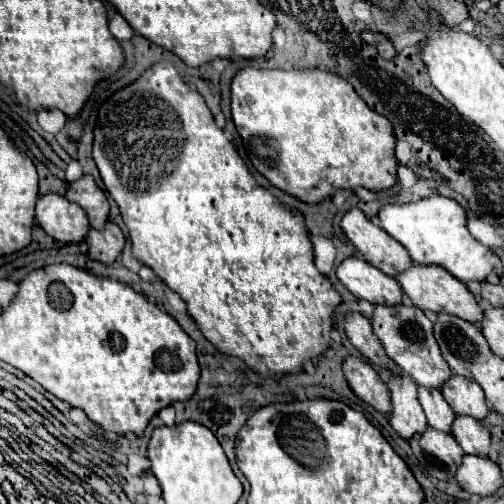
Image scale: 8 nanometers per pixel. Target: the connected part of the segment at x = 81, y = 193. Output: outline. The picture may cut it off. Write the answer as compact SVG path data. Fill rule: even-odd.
M84 174L76 182L70 182L68 190L66 190L66 198L84 208L92 228L100 230L104 226L104 222L108 220L108 212L110 212L108 198L96 186L96 182L90 174Z

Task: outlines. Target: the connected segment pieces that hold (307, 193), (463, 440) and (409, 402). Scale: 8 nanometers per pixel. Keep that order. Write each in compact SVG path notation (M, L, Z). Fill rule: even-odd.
M240 68L230 82L230 108L238 134L244 140L246 152L254 168L266 176L280 190L300 198L302 202L322 202L332 196L334 190L354 190L358 186L368 190L386 190L396 182L396 156L394 156L394 132L386 116L376 114L354 92L352 84L342 80L336 72L324 72L320 68L304 70L260 70Z
M456 416L452 424L452 436L466 454L488 456L490 432L482 422L470 416Z
M390 376L388 390L390 390L390 400L392 400L392 414L390 414L390 426L402 436L410 438L416 432L424 432L428 428L426 416L420 408L420 402L416 398L416 384L410 376L400 378L400 382Z

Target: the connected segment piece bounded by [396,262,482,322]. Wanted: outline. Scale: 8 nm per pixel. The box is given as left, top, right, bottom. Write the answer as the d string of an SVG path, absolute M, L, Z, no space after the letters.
M412 262L412 266L396 276L398 284L402 286L404 294L412 300L412 304L420 310L432 310L432 312L448 312L452 316L458 316L468 322L480 322L482 320L482 308L478 306L476 298L468 292L468 288L456 280L448 270L442 266L424 266Z

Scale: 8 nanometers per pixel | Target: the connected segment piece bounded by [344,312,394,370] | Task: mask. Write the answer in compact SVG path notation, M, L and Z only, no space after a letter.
M348 312L344 314L344 332L348 336L348 340L362 352L362 356L366 356L370 362L392 370L394 362L386 356L380 340L376 340L374 332L372 332L372 324L368 318L364 318L358 312Z

